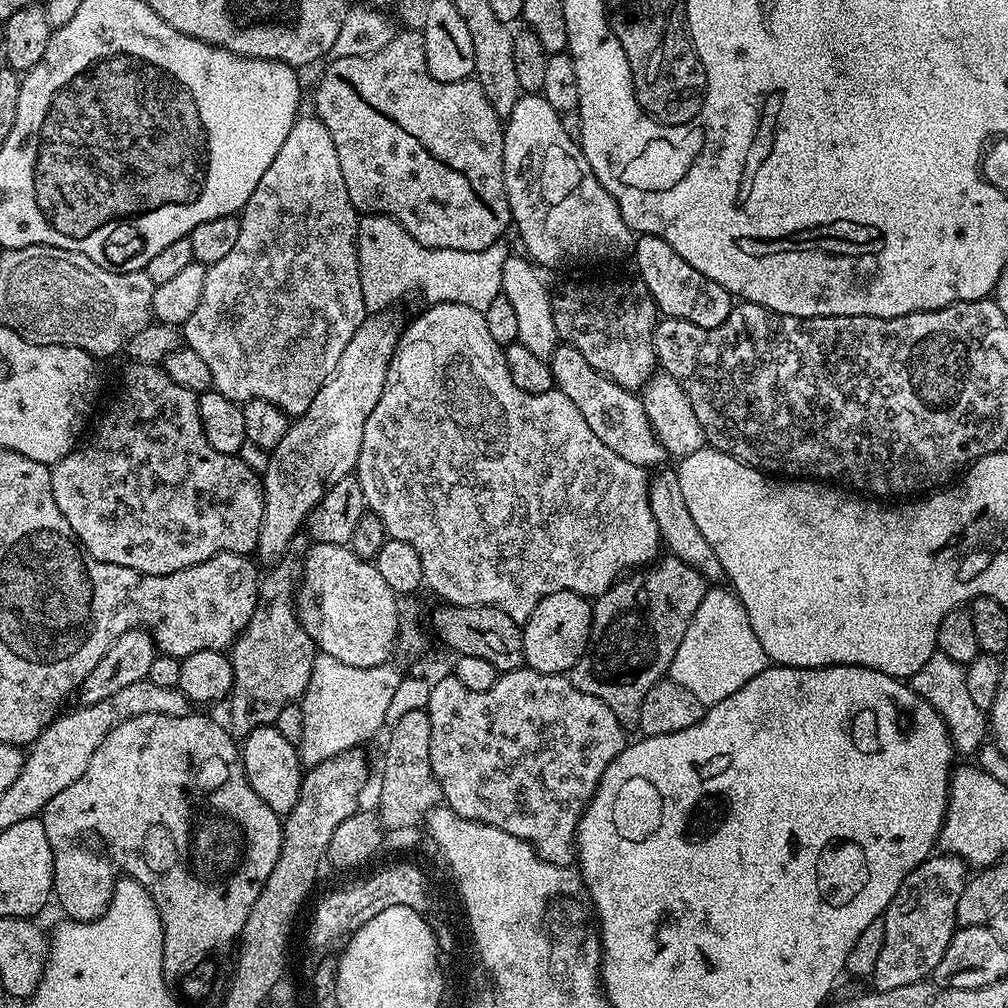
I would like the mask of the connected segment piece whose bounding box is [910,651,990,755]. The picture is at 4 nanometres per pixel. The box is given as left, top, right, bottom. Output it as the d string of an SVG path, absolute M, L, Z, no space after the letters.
M937 651L930 660L918 670L918 674L910 678L912 688L920 697L926 698L941 718L946 722L948 733L951 734L953 749L957 753L975 755L987 741L990 722L987 713L979 710L971 700L970 690L966 685L967 669L948 655Z

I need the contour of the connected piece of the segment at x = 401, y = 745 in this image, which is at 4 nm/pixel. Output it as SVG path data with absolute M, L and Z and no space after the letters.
M423 707L404 712L391 721L388 745L384 748L384 777L380 780L378 798L384 803L387 825L413 825L420 814L434 802L442 800L438 778L430 766L430 718Z

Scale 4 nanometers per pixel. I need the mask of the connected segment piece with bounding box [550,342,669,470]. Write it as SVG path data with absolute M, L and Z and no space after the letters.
M563 342L557 343L550 363L553 385L566 394L574 406L578 406L582 418L586 418L586 426L590 426L590 430L594 430L594 434L614 450L614 454L622 454L626 462L634 462L634 466L645 470L655 469L669 459L668 452L662 442L658 442L646 418L643 399L635 391L618 386L610 378L598 374L598 370L594 370L594 366L574 350L574 346Z

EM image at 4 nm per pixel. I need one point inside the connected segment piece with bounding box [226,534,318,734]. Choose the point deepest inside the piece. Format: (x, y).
(272, 660)

